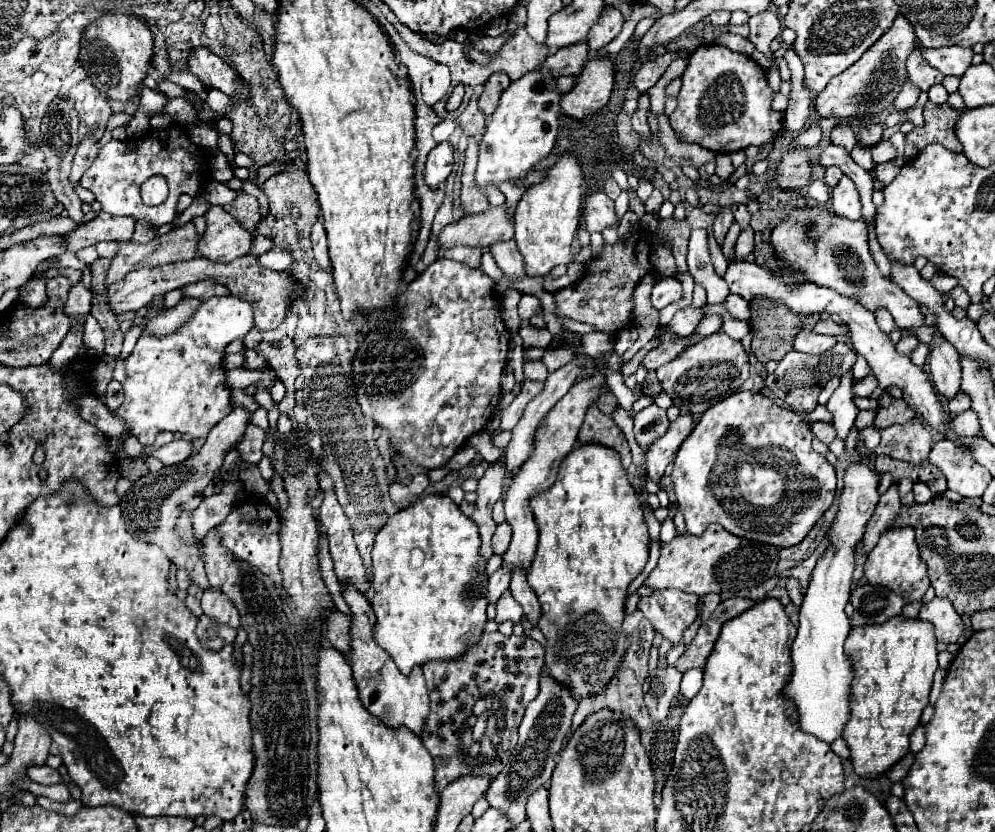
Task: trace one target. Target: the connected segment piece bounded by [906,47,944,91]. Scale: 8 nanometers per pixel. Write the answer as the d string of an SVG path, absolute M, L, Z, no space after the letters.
M916 47L914 53L908 57L906 69L908 69L910 81L916 87L920 87L922 91L928 91L934 83L940 83L944 79L944 75L940 71L936 71L934 67L928 65L928 61L922 57L922 49L920 47Z

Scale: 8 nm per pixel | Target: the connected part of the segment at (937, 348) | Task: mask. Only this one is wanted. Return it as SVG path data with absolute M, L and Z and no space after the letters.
M934 331L932 343L930 343L930 367L932 367L932 381L936 391L944 397L954 397L960 389L960 363L958 363L958 351L940 335L940 331Z

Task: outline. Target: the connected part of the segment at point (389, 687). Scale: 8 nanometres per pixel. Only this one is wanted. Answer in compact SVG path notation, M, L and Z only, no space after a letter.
M342 583L342 591L344 591L344 601L350 607L350 619L352 619L352 627L350 627L350 653L348 653L348 663L352 667L352 677L356 681L358 693L360 693L360 701L362 705L376 715L380 721L384 721L390 727L408 727L412 733L420 735L422 725L426 721L428 715L428 689L422 677L422 669L416 667L416 671L412 671L410 677L402 675L396 667L396 663L392 661L392 657L380 649L374 639L372 639L372 627L374 627L374 613L372 607L368 603L368 599L364 597L364 593L358 593L356 587L352 587L352 583Z

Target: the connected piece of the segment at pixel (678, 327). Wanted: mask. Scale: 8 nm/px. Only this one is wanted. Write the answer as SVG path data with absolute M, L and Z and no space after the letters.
M686 307L682 311L676 311L676 315L672 317L672 321L666 327L676 337L688 337L688 335L694 333L694 329L696 329L700 319L702 319L702 311L700 309Z

